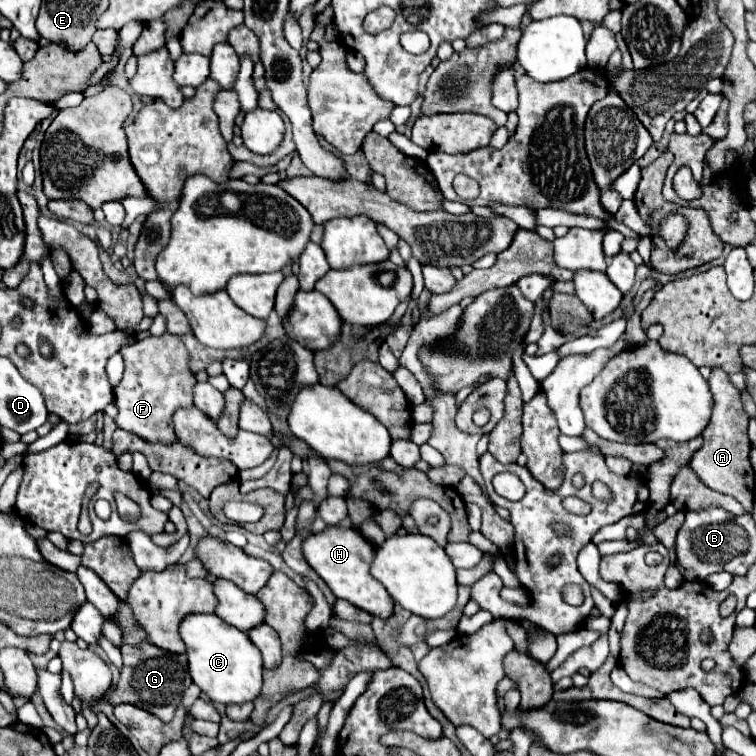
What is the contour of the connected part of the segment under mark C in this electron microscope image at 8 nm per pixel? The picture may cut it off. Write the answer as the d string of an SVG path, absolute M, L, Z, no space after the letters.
M191 613L183 617L179 625L179 637L187 645L185 655L193 683L207 693L213 703L245 703L253 701L261 693L261 653L243 631L231 627L215 613Z

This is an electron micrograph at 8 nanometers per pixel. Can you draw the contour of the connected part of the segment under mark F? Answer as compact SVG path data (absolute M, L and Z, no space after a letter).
M163 333L161 337L147 337L133 345L121 349L125 359L125 373L117 387L113 387L113 397L117 403L115 423L119 429L131 431L145 441L171 443L175 439L175 429L171 415L177 407L193 405L193 385L195 375L189 369L187 351L177 335Z

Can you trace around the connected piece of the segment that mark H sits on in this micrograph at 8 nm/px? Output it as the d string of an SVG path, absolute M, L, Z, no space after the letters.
M325 527L323 531L313 533L303 541L301 553L303 553L303 559L309 563L309 567L327 583L327 587L331 589L331 593L337 599L345 599L351 605L365 609L367 613L373 613L381 619L385 619L393 613L391 595L369 573L369 565L375 557L375 547L357 529L353 529L353 527L349 527L349 529Z

